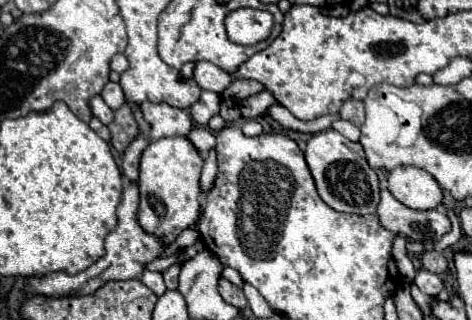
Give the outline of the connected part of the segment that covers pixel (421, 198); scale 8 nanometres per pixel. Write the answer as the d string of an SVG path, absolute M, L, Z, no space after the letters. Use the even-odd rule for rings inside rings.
M395 167L389 173L389 191L411 209L435 209L443 201L443 191L433 175L417 167Z

